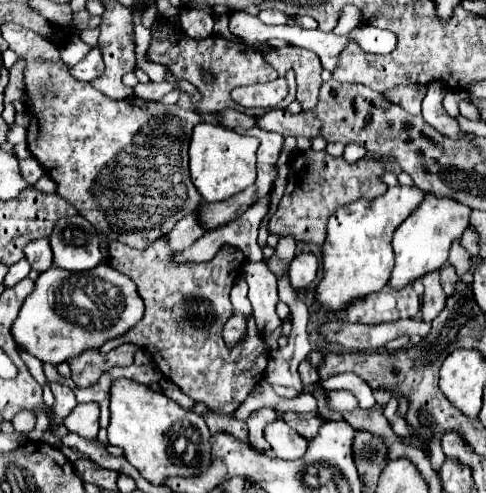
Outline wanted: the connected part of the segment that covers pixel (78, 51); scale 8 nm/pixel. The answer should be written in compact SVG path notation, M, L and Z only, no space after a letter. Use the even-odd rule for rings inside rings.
M73 37L65 47L61 47L61 59L63 59L69 67L73 67L73 65L77 65L89 51L91 51L91 45L85 45L79 37Z

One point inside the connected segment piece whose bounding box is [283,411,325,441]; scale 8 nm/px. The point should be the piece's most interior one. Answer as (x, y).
(307, 424)

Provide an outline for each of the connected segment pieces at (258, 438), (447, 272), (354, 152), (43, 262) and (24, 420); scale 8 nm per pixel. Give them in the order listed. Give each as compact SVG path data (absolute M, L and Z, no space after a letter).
M263 407L263 409L257 409L251 413L251 417L247 419L251 445L259 445L259 449L269 449L263 431L265 431L265 425L271 423L275 417L277 417L275 409L269 409L269 407Z
M447 263L447 265L441 269L441 285L443 285L447 297L451 297L451 295L455 293L457 281L459 281L459 277L457 277L457 273L455 273L455 267Z
M349 143L349 145L345 145L345 151L343 151L343 157L345 157L345 161L359 161L363 155L365 155L367 151L361 147L361 145L357 145L357 143Z
M49 239L43 241L33 241L31 245L25 247L25 259L31 263L31 267L39 273L47 271L53 265L53 253L49 247Z
M19 413L19 417L15 417L15 421L11 421L13 431L19 435L27 435L33 427L35 427L35 417L31 417L29 413Z

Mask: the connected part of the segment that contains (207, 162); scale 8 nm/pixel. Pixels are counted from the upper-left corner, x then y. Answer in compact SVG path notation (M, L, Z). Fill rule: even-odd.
M199 123L193 129L191 135L191 147L189 147L189 169L191 169L191 181L201 193L203 201L225 201L249 185L255 183L257 171L255 171L255 149L259 147L259 141L249 135L239 135L231 129L223 129L215 123Z

